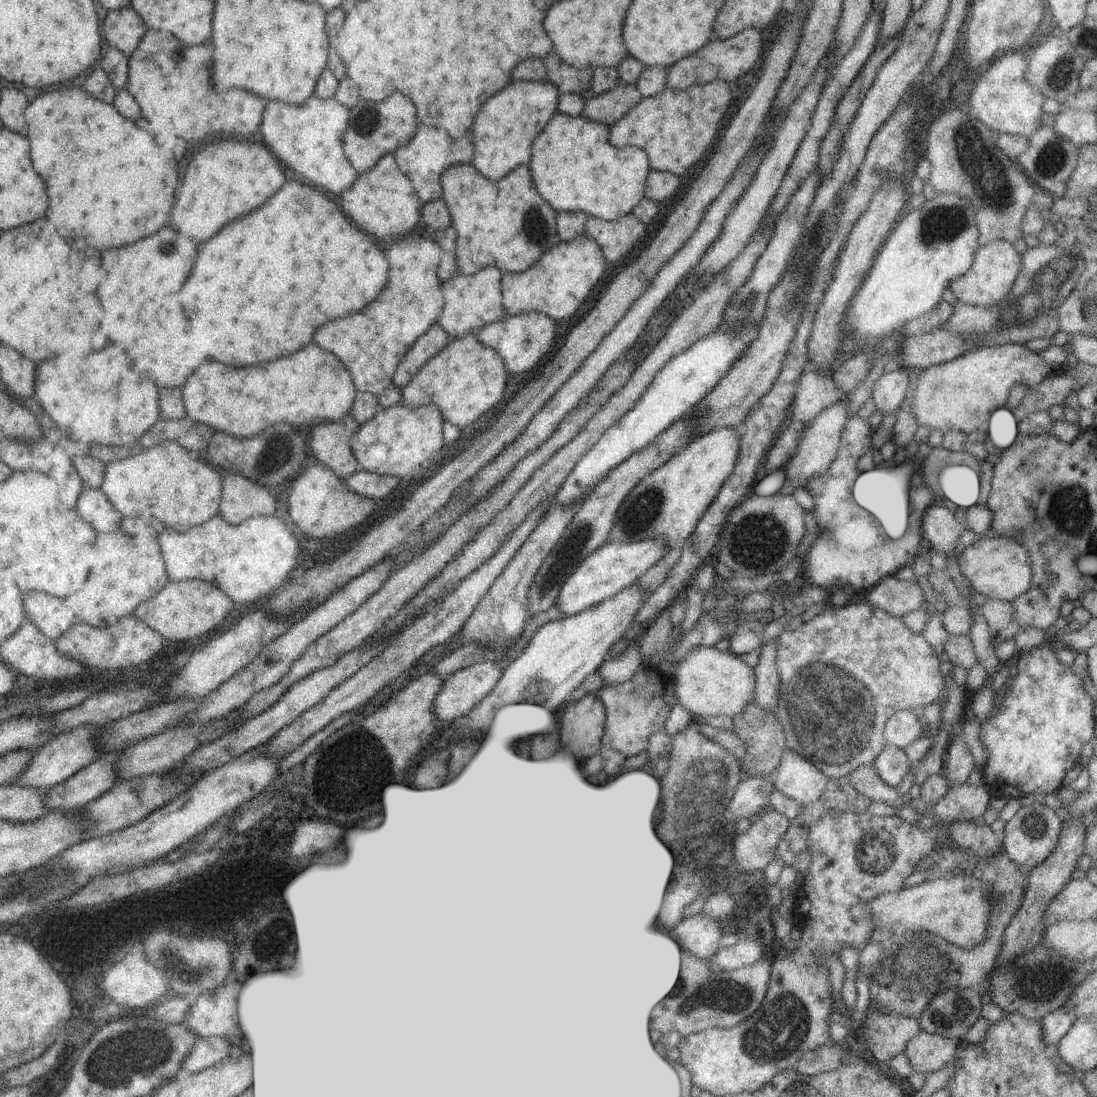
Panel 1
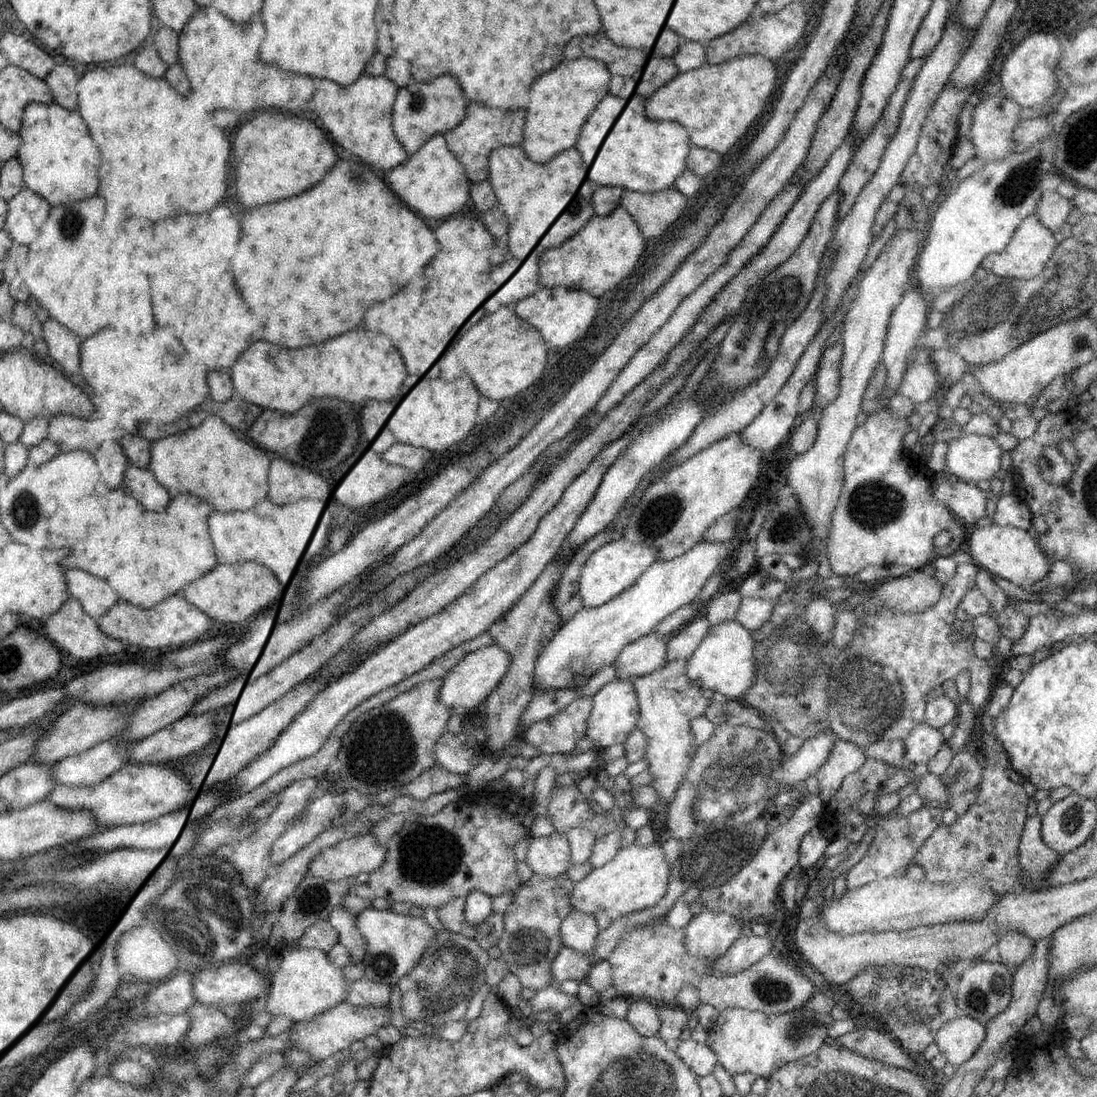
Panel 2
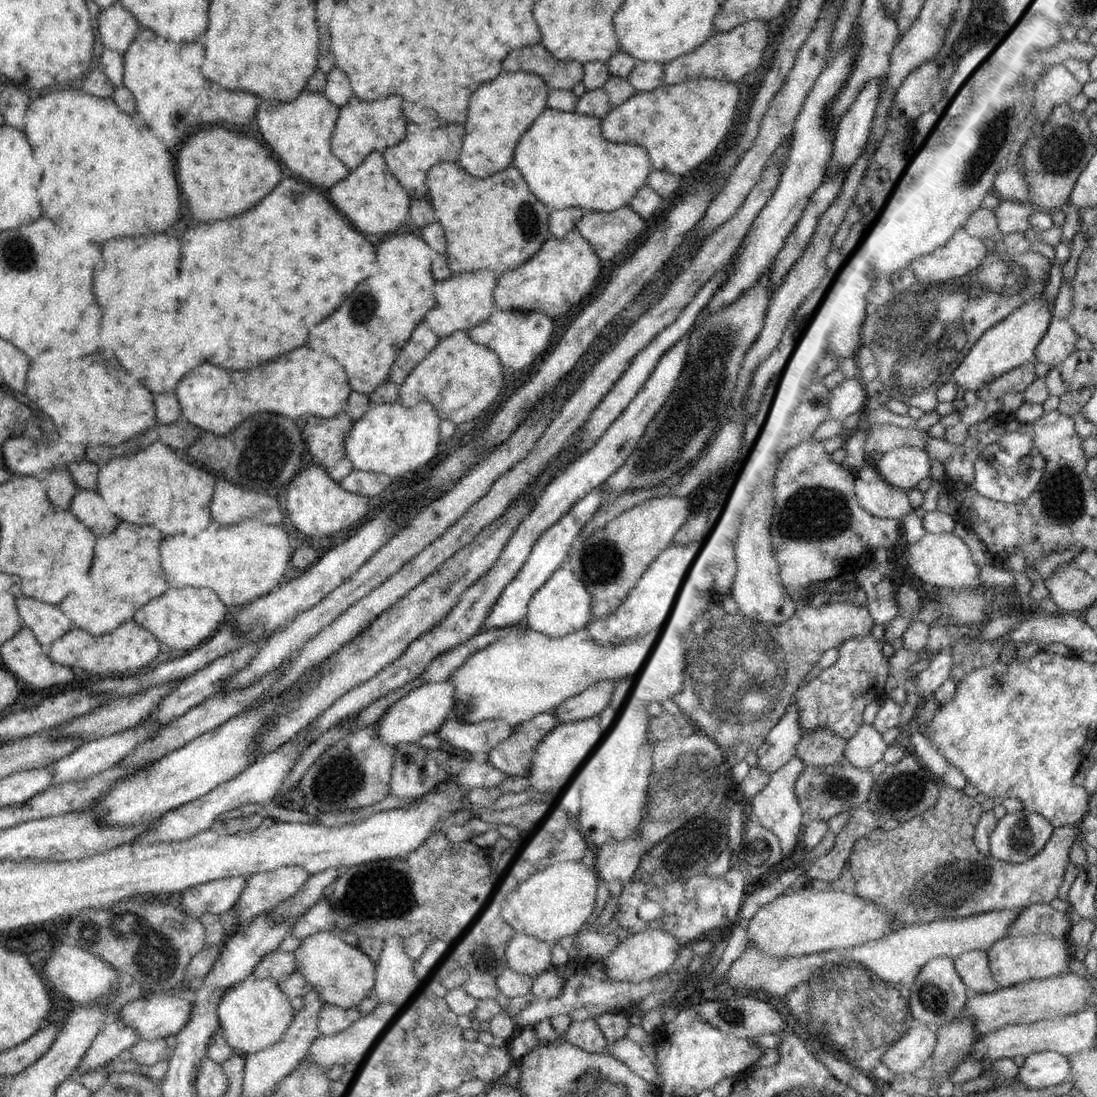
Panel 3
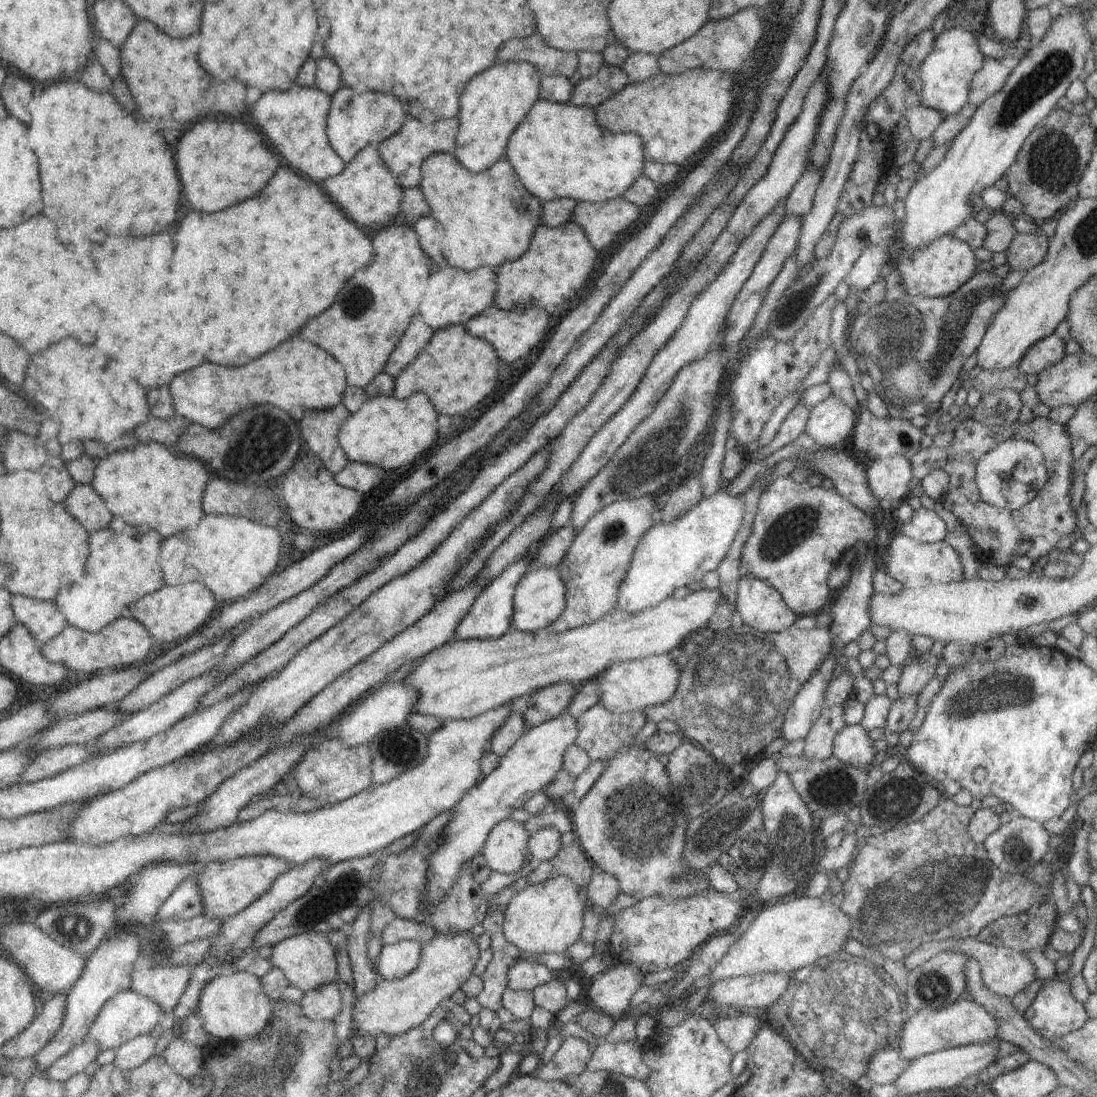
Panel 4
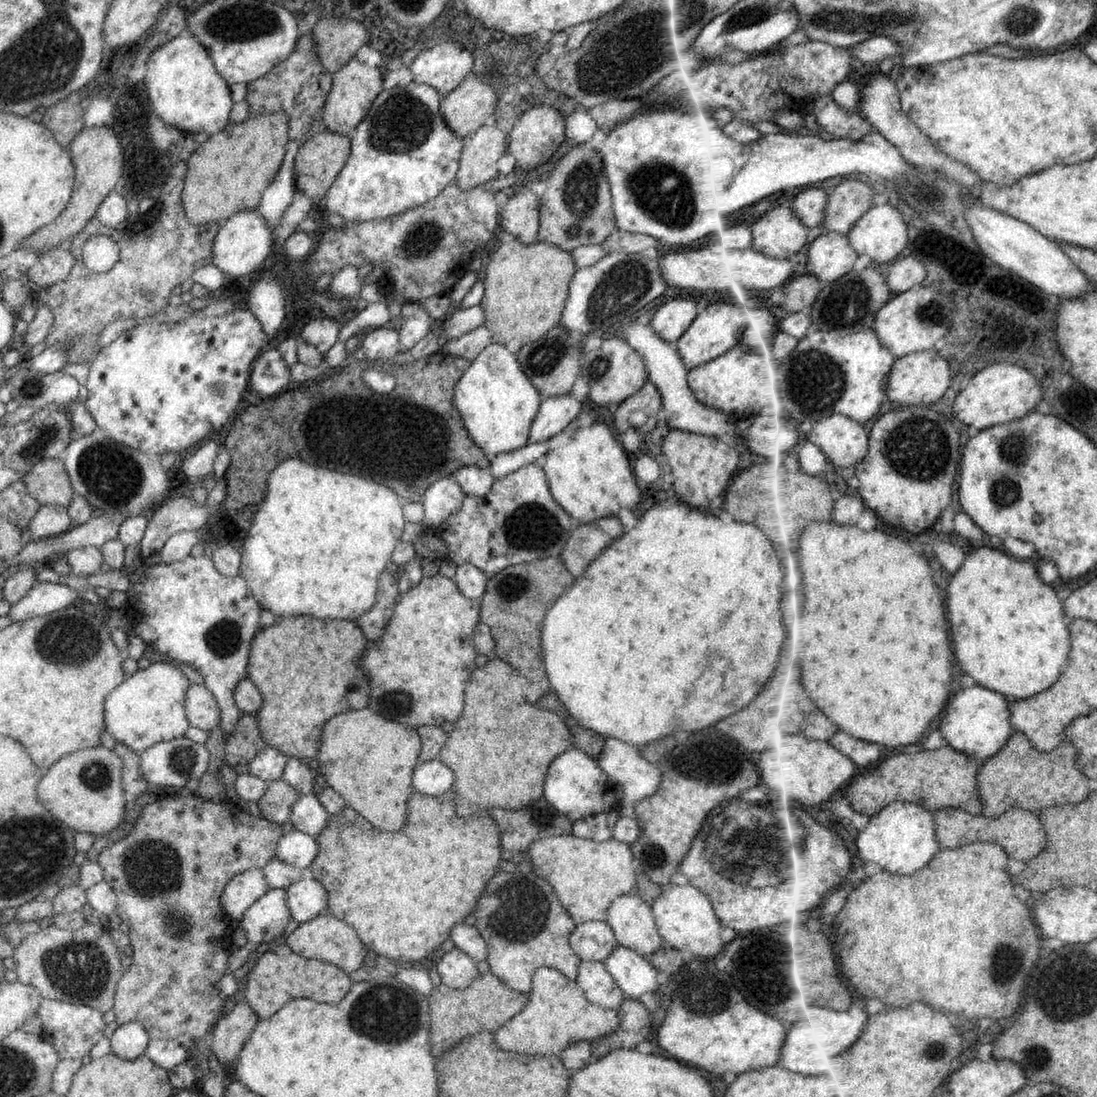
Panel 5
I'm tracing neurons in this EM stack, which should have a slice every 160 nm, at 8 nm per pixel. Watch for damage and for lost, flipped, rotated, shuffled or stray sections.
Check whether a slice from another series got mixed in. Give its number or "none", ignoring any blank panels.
5

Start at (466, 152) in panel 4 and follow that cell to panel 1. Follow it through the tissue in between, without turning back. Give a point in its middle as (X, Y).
(512, 121)

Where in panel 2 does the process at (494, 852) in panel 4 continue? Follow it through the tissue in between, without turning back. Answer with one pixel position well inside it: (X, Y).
(550, 856)

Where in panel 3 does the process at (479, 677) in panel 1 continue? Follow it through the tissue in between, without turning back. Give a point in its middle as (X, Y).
(423, 712)

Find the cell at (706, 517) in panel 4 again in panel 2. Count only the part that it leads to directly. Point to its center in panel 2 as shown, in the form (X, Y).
(592, 640)

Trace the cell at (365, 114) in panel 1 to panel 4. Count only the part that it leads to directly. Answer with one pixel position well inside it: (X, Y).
(356, 120)

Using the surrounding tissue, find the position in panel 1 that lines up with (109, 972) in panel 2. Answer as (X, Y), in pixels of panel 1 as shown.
(77, 1001)

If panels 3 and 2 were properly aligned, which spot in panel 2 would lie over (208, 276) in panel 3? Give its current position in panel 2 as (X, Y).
(260, 253)

